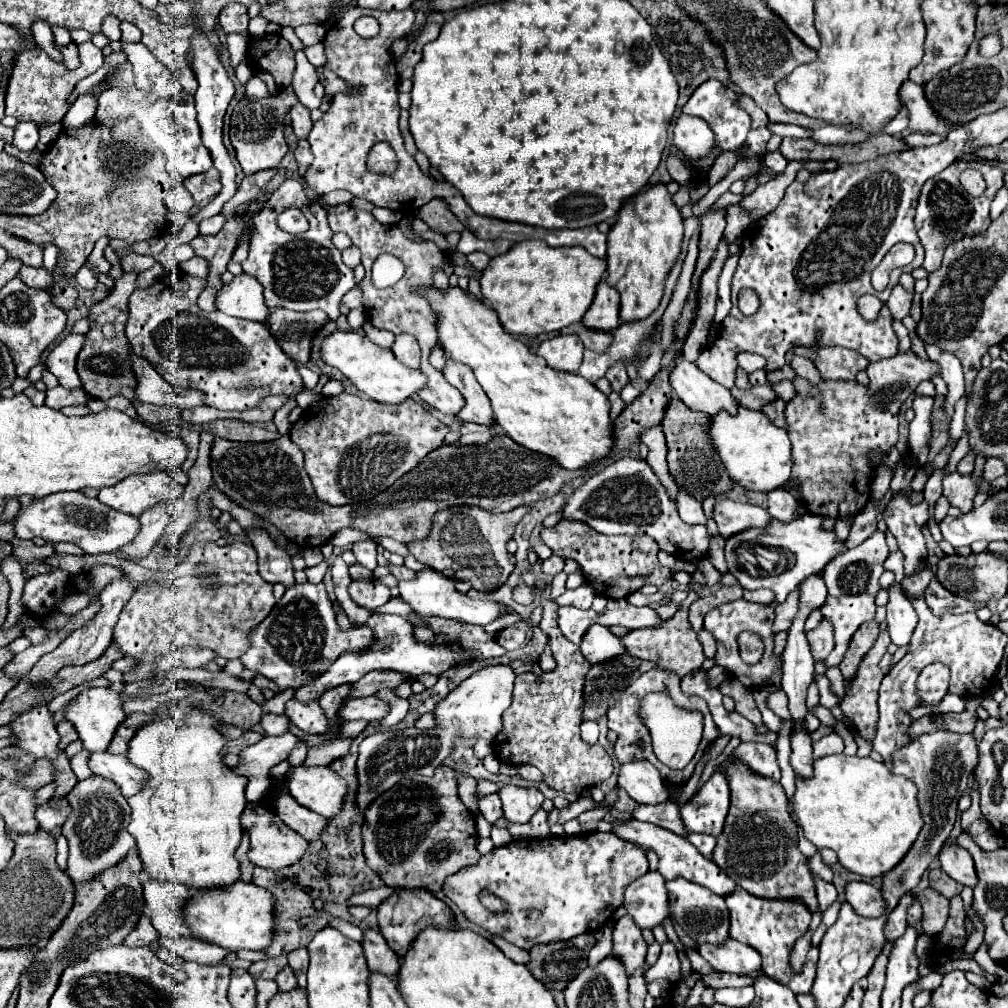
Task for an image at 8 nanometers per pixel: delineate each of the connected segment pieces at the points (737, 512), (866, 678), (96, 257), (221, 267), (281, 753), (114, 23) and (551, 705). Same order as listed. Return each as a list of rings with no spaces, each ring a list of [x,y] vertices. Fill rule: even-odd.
[[[717,498],[717,506],[713,508],[713,520],[717,522],[719,534],[727,538],[735,532],[741,532],[741,528],[765,528],[771,516],[767,510],[753,504],[735,502],[731,498]]]
[[[881,630],[873,648],[859,662],[855,676],[847,682],[845,696],[841,702],[843,714],[855,724],[857,732],[867,740],[875,736],[877,728],[877,690],[885,676],[879,668],[879,662],[887,652],[887,644],[889,632]]]
[[[101,237],[99,242],[96,242],[88,260],[93,262],[93,265],[98,269],[98,265],[110,265],[106,258],[104,258],[104,251],[109,246],[109,238]]]
[[[235,216],[235,218],[227,220],[225,226],[215,236],[197,236],[191,240],[195,254],[207,258],[209,268],[211,268],[211,272],[207,276],[207,288],[203,290],[203,294],[197,300],[197,306],[205,312],[215,310],[215,306],[213,306],[215,292],[223,286],[219,276],[225,272],[225,266],[231,260],[231,254],[233,254],[241,234],[243,234],[243,224],[239,222],[239,216]]]
[[[291,732],[279,734],[279,736],[265,736],[261,742],[247,746],[241,752],[241,764],[235,768],[235,772],[247,776],[249,784],[245,788],[247,800],[261,800],[271,786],[269,780],[269,768],[275,764],[287,760],[291,750],[297,746],[299,738]]]
[[[107,18],[107,22],[103,24],[103,34],[109,38],[109,40],[121,40],[121,28],[119,28],[119,20],[115,18]]]
[[[543,600],[543,620],[539,628],[549,636],[551,652],[557,662],[555,670],[541,676],[541,684],[529,680],[529,674],[519,674],[515,680],[513,704],[503,716],[503,732],[495,738],[495,754],[507,764],[531,764],[543,772],[543,782],[561,792],[581,794],[585,788],[607,780],[613,772],[613,762],[605,748],[599,744],[589,746],[579,736],[581,704],[583,704],[583,680],[591,666],[579,652],[577,644],[571,644],[557,626],[557,604]]]

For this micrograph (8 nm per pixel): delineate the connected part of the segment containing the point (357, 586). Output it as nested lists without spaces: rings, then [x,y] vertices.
[[[369,580],[369,582],[351,582],[349,584],[349,594],[353,596],[361,596],[359,606],[363,604],[365,598],[365,606],[363,608],[375,608],[379,604],[385,604],[391,598],[391,592],[387,586],[383,586],[379,580]]]

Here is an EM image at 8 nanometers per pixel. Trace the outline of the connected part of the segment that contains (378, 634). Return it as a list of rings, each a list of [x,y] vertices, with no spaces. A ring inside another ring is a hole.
[[[371,616],[367,622],[365,622],[367,628],[371,628],[373,632],[373,644],[365,650],[359,650],[359,652],[343,652],[327,672],[315,676],[313,680],[309,680],[307,684],[299,686],[295,690],[295,700],[307,704],[311,700],[317,700],[325,690],[329,688],[335,688],[339,684],[355,684],[357,680],[361,680],[367,672],[371,670],[399,670],[399,672],[405,672],[409,676],[419,676],[419,674],[441,674],[445,672],[447,668],[451,668],[453,664],[457,664],[461,658],[463,660],[469,660],[473,658],[469,652],[453,652],[449,642],[443,638],[443,636],[437,636],[435,644],[429,644],[429,642],[417,642],[413,638],[413,626],[401,618],[401,616]]]

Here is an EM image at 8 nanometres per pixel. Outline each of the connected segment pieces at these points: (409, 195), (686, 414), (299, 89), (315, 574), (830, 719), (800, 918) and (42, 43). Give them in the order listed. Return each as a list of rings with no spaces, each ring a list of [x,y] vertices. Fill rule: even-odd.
[[[349,6],[343,16],[327,30],[327,36],[323,40],[325,46],[325,70],[335,72],[339,78],[347,80],[353,86],[363,86],[361,96],[347,98],[345,94],[335,94],[331,108],[323,118],[313,124],[313,130],[309,134],[309,144],[313,150],[313,164],[305,172],[303,180],[305,184],[317,192],[325,194],[331,190],[349,190],[355,198],[363,198],[375,206],[383,206],[401,214],[415,214],[421,206],[425,206],[435,196],[441,198],[457,198],[457,188],[451,186],[445,180],[437,180],[429,174],[423,174],[417,166],[415,158],[405,150],[403,136],[399,130],[399,104],[397,104],[397,68],[395,60],[389,52],[395,38],[405,36],[411,32],[415,22],[413,8],[405,10],[367,10],[361,6]],[[361,16],[373,16],[381,24],[381,32],[377,38],[365,40],[353,30],[353,22]],[[377,142],[389,142],[393,150],[397,152],[397,172],[393,176],[381,176],[375,178],[365,168],[367,152]]]
[[[677,396],[669,400],[665,408],[665,416],[661,420],[661,428],[665,432],[667,448],[669,448],[669,456],[667,456],[669,472],[679,484],[685,484],[697,500],[703,500],[707,494],[721,496],[733,486],[729,476],[723,472],[723,464],[719,456],[715,456],[715,450],[711,448],[711,442],[707,436],[707,422],[709,418],[705,414],[699,414],[687,408]]]
[[[297,50],[295,54],[297,54],[297,70],[293,74],[291,86],[295,88],[299,102],[305,108],[315,110],[321,104],[321,100],[313,94],[313,86],[317,84],[317,68],[307,60],[307,56],[305,56],[303,50]]]
[[[323,560],[321,564],[317,564],[317,566],[313,566],[313,568],[307,568],[307,578],[309,578],[309,582],[313,582],[313,584],[321,582],[323,576],[325,576],[325,572],[327,572],[327,568],[329,568],[329,564],[327,564],[325,560]]]
[[[815,706],[813,710],[811,710],[819,720],[821,720],[821,724],[829,724],[829,726],[837,726],[837,720],[835,720],[835,716],[827,710],[827,708],[823,708],[823,706]]]
[[[735,888],[733,892],[729,892],[725,896],[725,904],[729,908],[729,914],[731,914],[731,926],[729,926],[729,936],[739,940],[739,942],[745,942],[749,946],[753,946],[761,958],[763,958],[763,972],[789,986],[795,994],[805,994],[805,992],[811,992],[811,986],[815,982],[815,970],[817,970],[817,962],[809,962],[809,966],[805,964],[803,972],[801,974],[795,974],[791,968],[789,968],[789,948],[791,944],[795,944],[795,940],[799,936],[803,936],[803,932],[807,930],[807,924],[811,922],[811,912],[809,908],[801,902],[801,900],[787,900],[787,898],[775,898],[775,900],[769,900],[769,898],[759,898],[759,896],[753,896],[749,892],[745,892],[743,888]]]
[[[37,20],[37,22],[33,24],[33,40],[35,40],[37,46],[43,48],[57,64],[63,64],[63,54],[61,54],[61,50],[57,48],[57,44],[55,44],[55,40],[53,40],[51,26],[47,26],[47,22]]]

